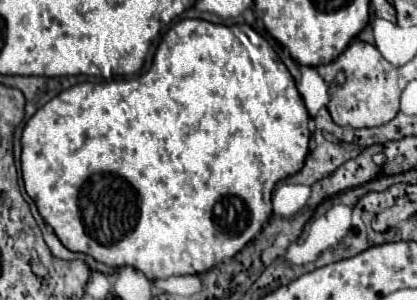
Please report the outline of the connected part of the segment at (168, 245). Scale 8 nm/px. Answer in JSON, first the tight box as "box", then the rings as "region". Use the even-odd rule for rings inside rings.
{"box":[22,19,310,279],"region":[[[184,19],[184,21],[178,21],[176,25],[172,25],[160,39],[158,47],[156,47],[156,53],[154,53],[154,59],[152,59],[152,65],[142,73],[138,75],[136,79],[122,79],[122,81],[108,81],[108,83],[78,83],[66,91],[62,91],[60,95],[56,95],[52,101],[48,101],[44,107],[40,107],[34,117],[26,123],[24,131],[22,131],[22,179],[24,179],[24,185],[26,185],[26,193],[36,201],[38,205],[38,211],[40,215],[44,217],[44,221],[48,225],[52,225],[54,233],[58,235],[58,239],[70,249],[70,251],[82,251],[82,253],[88,253],[92,255],[96,261],[100,263],[106,263],[110,267],[122,267],[122,265],[132,265],[134,269],[142,271],[148,279],[166,279],[166,277],[172,277],[172,275],[198,275],[198,273],[204,273],[208,267],[216,265],[218,261],[226,259],[226,257],[234,257],[242,247],[246,247],[262,229],[262,225],[268,221],[268,217],[272,215],[272,189],[276,185],[276,181],[280,181],[282,177],[288,177],[288,175],[294,175],[302,169],[304,165],[304,159],[308,155],[308,139],[310,139],[310,129],[308,129],[308,119],[310,115],[306,113],[306,105],[294,85],[294,79],[292,75],[288,73],[288,69],[284,67],[284,63],[280,61],[280,57],[276,55],[276,51],[266,43],[264,37],[260,37],[252,27],[248,25],[234,25],[234,27],[226,27],[226,25],[214,25],[214,23],[208,23],[208,21],[202,21],[202,19]]]}

